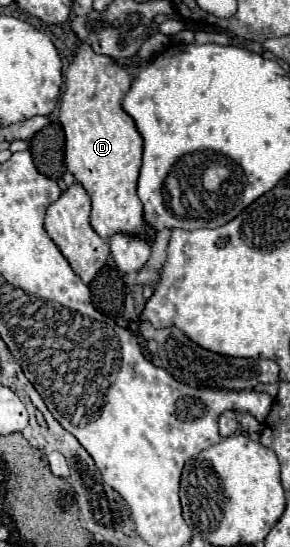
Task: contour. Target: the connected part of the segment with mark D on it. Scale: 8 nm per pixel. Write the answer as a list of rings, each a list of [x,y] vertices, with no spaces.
[[[81,45],[77,49],[75,59],[65,73],[65,91],[59,107],[61,109],[59,121],[65,131],[65,165],[75,175],[75,179],[85,187],[85,191],[93,201],[90,224],[99,237],[109,239],[115,233],[123,233],[123,235],[133,235],[133,237],[151,241],[155,233],[145,223],[143,203],[137,197],[137,177],[139,177],[141,155],[143,155],[143,139],[131,115],[125,113],[121,107],[121,99],[127,95],[129,87],[131,87],[129,73],[123,67],[119,67],[113,59],[95,53],[89,45]]]

